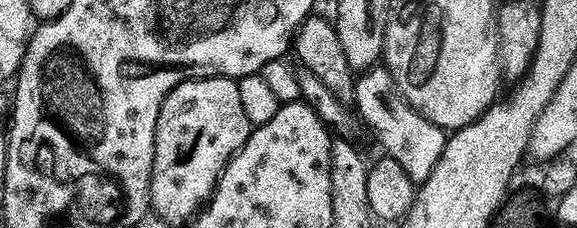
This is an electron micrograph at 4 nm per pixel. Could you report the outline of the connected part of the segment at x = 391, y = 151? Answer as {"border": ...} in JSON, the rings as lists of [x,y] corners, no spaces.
{"border":[[[373,65],[356,79],[354,111],[359,122],[363,126],[365,123],[372,130],[373,137],[380,142],[380,147],[384,150],[381,152],[402,165],[406,177],[410,177],[413,185],[424,183],[426,177],[434,173],[434,165],[438,165],[438,157],[442,157],[446,132],[443,127],[434,125],[434,121],[422,117],[422,113],[408,104],[387,67]]]}

